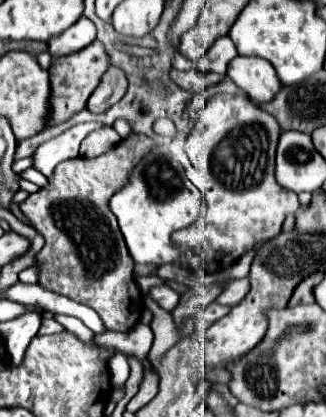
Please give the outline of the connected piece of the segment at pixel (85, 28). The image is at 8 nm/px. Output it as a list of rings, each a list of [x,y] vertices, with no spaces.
[[[81,17],[75,25],[65,29],[57,37],[49,39],[49,53],[51,57],[67,57],[91,45],[93,41],[95,41],[95,25],[87,17]]]

